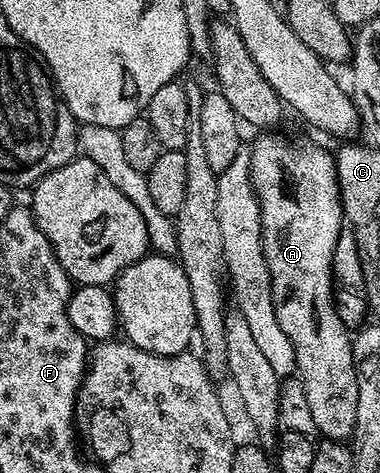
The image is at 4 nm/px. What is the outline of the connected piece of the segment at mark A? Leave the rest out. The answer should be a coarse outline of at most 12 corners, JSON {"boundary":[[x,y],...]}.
{"boundary":[[249,152],[275,318],[325,440],[356,424],[334,153]]}

